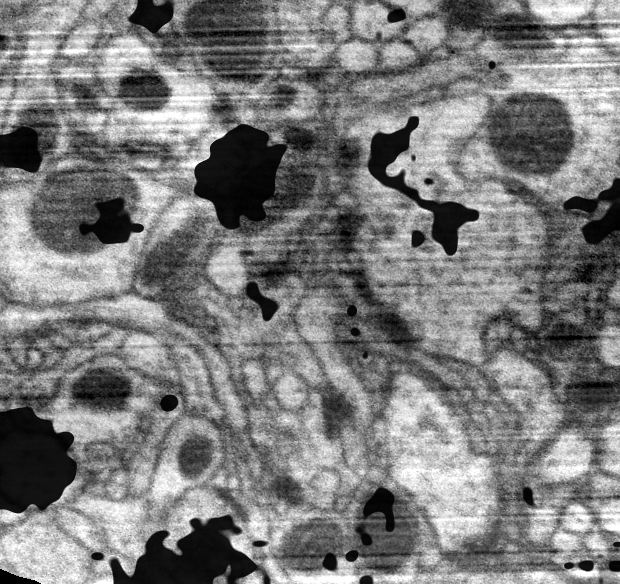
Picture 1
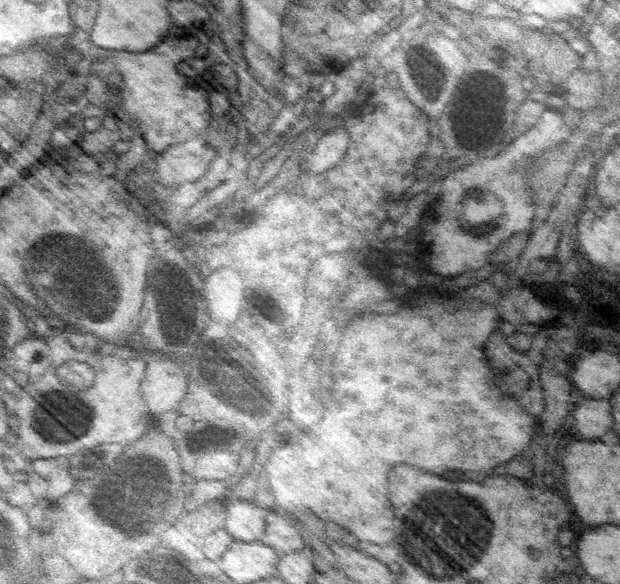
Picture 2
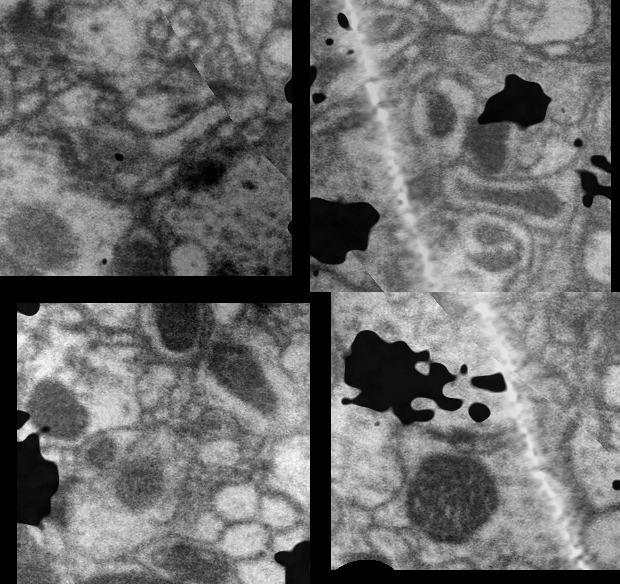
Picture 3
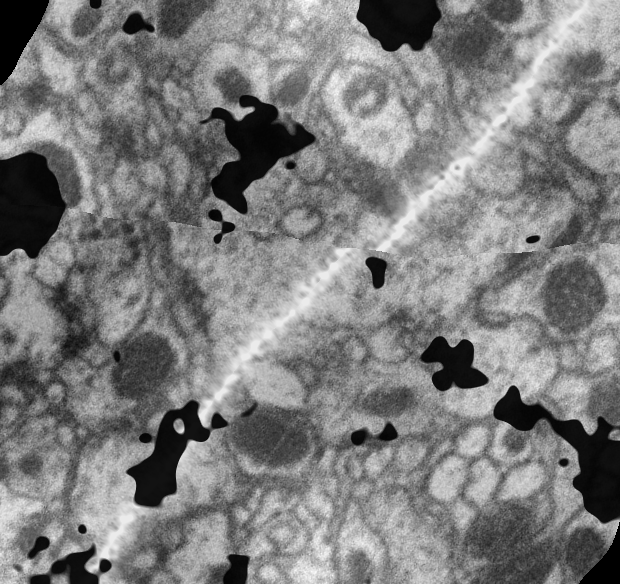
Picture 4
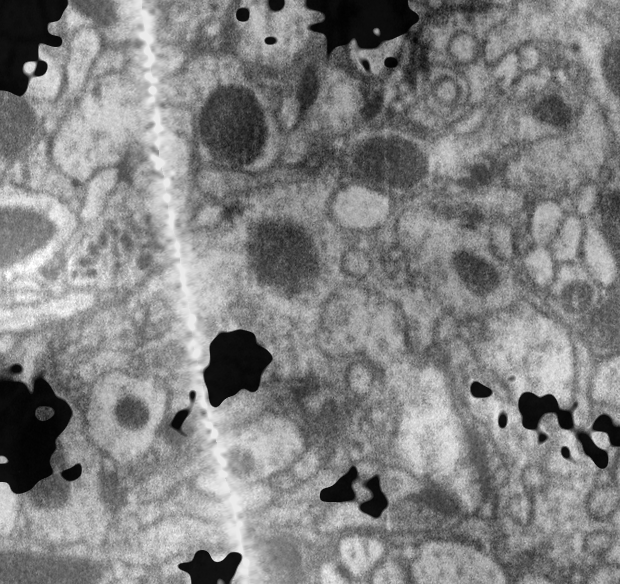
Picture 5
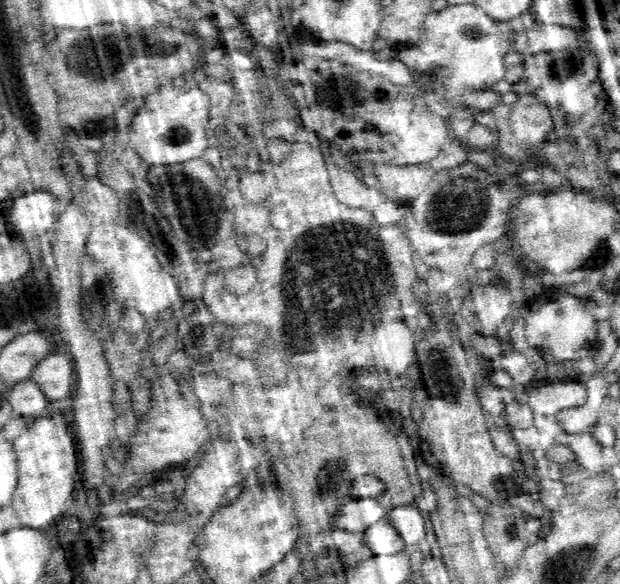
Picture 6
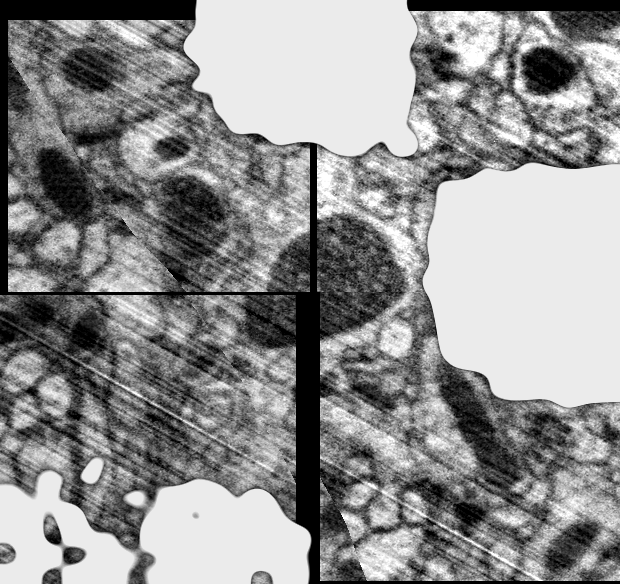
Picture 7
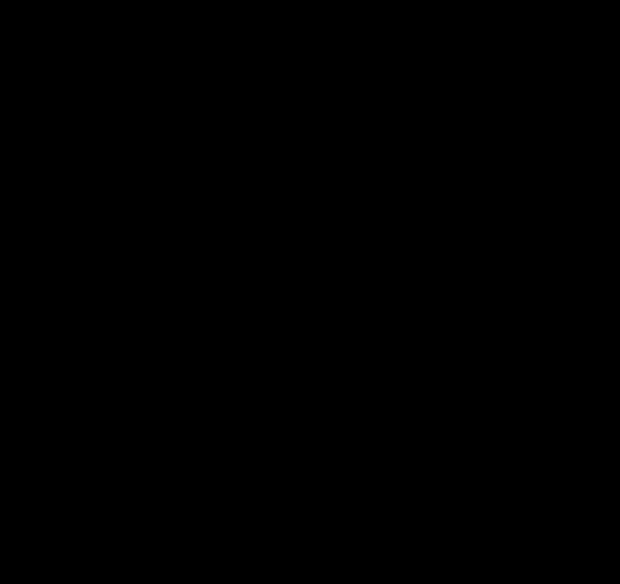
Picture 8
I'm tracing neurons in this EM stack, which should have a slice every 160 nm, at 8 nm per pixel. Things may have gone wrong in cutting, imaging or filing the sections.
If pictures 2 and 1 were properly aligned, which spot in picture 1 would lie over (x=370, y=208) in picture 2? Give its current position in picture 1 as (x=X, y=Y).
(x=330, y=394)

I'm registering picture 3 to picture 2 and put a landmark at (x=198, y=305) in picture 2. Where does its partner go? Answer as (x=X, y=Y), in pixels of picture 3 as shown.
(x=163, y=262)

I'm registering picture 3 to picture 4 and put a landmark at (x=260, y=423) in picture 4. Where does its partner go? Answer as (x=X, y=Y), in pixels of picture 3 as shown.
(x=188, y=311)

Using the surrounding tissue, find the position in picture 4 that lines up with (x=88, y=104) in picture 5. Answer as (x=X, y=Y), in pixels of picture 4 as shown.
(x=3, y=318)

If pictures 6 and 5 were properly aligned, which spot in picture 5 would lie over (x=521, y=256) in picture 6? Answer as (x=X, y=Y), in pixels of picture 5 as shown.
(x=297, y=69)

